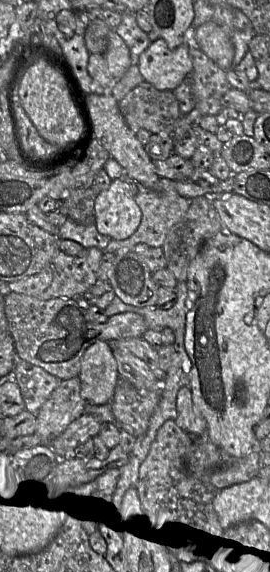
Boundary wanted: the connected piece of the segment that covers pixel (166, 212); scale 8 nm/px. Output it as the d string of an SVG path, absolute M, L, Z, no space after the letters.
M160 177L159 191L146 188L139 182L136 183L137 193L134 199L142 212L141 222L137 230L127 239L111 239L106 248L102 250L103 253L116 253L118 250L133 251L134 247L139 243L144 243L151 247L162 247L169 230L183 218L189 209L192 199L181 196L175 189L174 181L168 178Z

